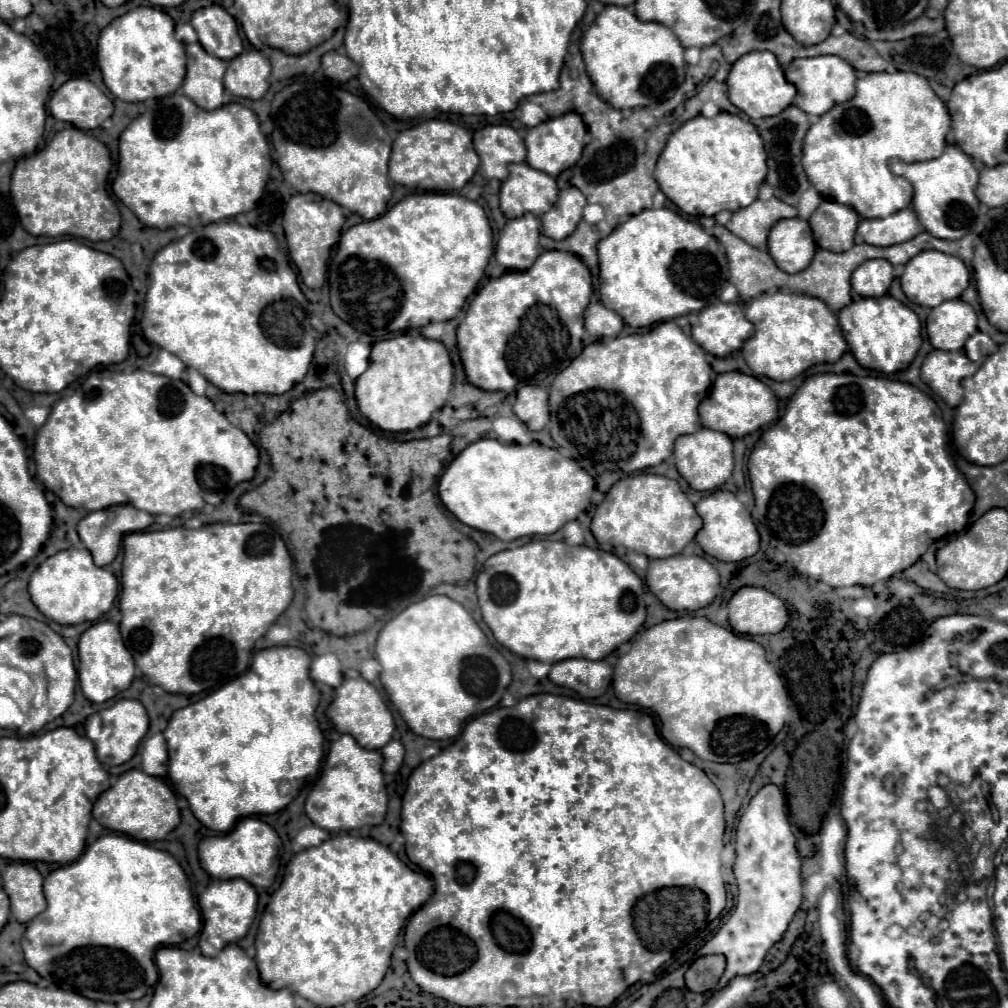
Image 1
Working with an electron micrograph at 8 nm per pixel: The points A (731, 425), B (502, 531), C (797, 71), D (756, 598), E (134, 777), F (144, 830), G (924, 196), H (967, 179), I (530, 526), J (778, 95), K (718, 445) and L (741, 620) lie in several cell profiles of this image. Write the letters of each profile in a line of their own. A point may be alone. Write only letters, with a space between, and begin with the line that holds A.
A
B I
C
D L
E F
G H
J
K

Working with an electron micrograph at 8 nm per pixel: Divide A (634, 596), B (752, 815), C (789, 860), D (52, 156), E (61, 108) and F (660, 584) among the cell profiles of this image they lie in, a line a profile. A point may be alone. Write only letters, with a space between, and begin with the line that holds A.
A
B C
D
E
F

